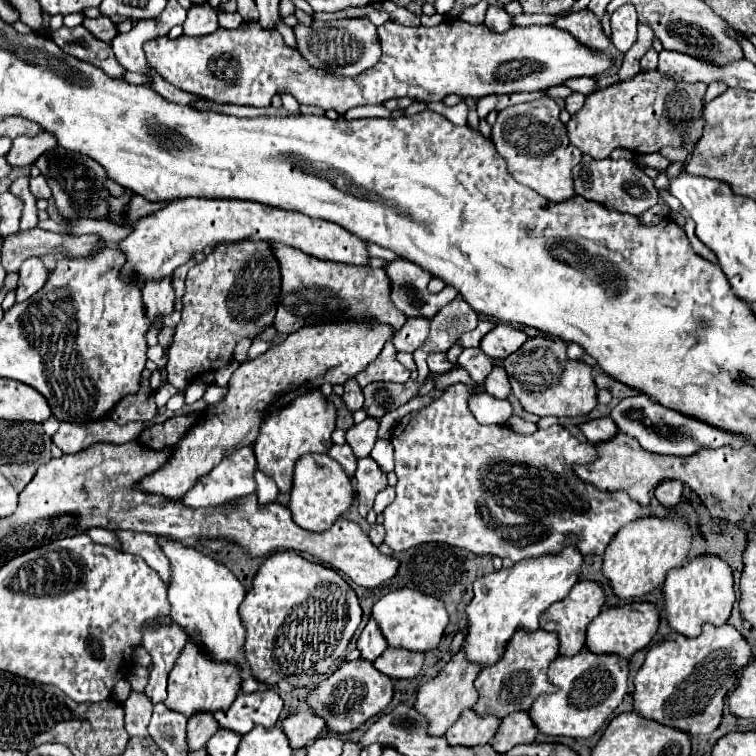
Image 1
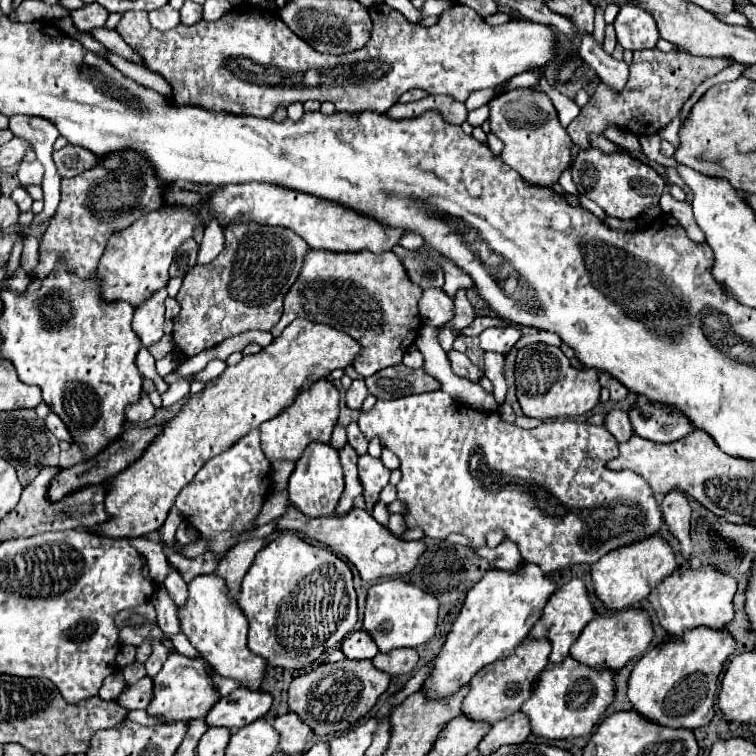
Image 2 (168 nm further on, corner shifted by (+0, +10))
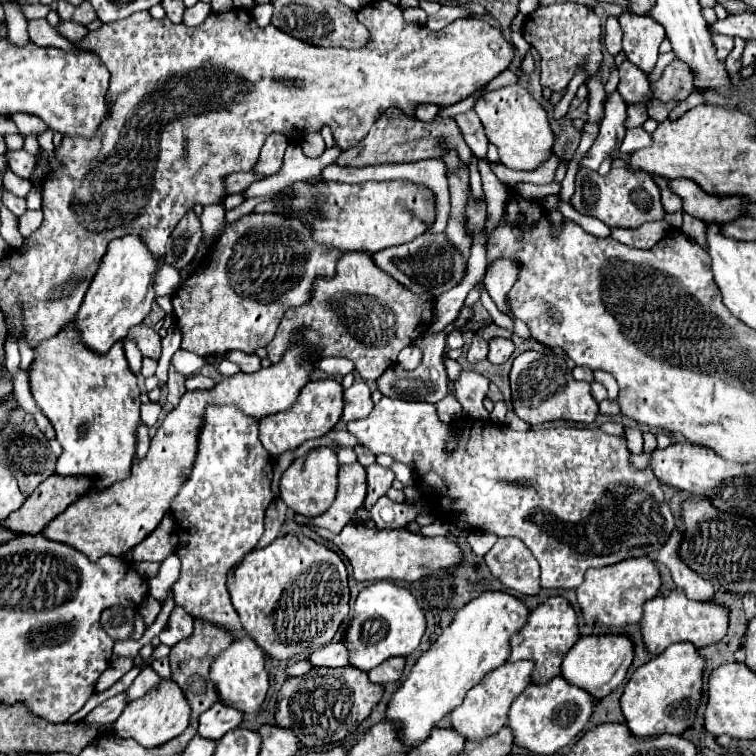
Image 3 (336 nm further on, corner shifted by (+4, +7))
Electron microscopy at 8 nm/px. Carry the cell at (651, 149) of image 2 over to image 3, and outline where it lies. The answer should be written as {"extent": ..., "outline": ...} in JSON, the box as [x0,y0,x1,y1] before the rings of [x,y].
{"extent":[669,179,751,223],"outline":[[[673,179],[669,187],[683,199],[683,211],[687,211],[689,215],[705,223],[711,223],[711,221],[731,223],[731,219],[743,217],[743,207],[751,203],[751,199],[743,195],[721,197],[721,195],[705,193],[691,179]]]}

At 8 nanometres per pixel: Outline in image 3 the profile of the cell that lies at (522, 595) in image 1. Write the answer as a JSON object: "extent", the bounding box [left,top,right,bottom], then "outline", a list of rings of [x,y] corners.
{"extent":[387,591,531,745],"outline":[[[483,591],[463,605],[451,625],[419,657],[403,685],[393,693],[387,719],[393,719],[407,745],[425,741],[449,711],[463,703],[465,691],[475,687],[489,671],[503,665],[511,655],[511,637],[527,623],[531,611],[523,601],[501,591]]]}

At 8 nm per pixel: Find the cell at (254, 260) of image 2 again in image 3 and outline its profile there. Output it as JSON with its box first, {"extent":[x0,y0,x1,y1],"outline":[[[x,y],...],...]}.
{"extent":[173,213,341,357],"outline":[[[249,213],[227,225],[223,235],[211,245],[207,255],[211,255],[209,263],[205,265],[207,271],[203,271],[199,279],[191,285],[187,281],[173,295],[173,317],[183,337],[181,349],[191,351],[199,357],[225,355],[233,349],[253,353],[257,347],[265,347],[273,339],[285,309],[303,305],[307,301],[313,279],[317,275],[335,275],[335,259],[341,257],[341,251],[319,247],[311,239],[309,227],[305,227],[297,219],[271,213]]]}

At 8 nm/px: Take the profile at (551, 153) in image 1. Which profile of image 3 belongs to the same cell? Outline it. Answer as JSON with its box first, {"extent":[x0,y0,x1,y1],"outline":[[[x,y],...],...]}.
{"extent":[475,85,555,171],"outline":[[[511,85],[483,95],[475,105],[475,113],[485,127],[487,139],[497,145],[499,161],[505,167],[517,171],[533,171],[551,159],[555,135],[549,123],[549,115],[525,87]]]}

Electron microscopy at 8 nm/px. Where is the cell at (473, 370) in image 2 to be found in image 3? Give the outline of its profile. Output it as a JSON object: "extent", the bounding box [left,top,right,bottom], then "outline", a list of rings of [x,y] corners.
{"extent":[451,369,489,419],"outline":[[[463,369],[459,379],[451,383],[451,391],[463,407],[463,415],[467,419],[489,419],[489,411],[483,407],[483,399],[489,389],[489,379],[475,371]]]}

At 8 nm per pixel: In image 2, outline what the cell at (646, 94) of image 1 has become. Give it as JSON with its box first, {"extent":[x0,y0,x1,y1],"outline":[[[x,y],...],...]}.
{"extent":[567,48,731,148],"outline":[[[657,48],[633,52],[631,74],[627,80],[627,88],[623,94],[615,96],[605,84],[597,84],[597,92],[591,100],[581,108],[579,116],[567,126],[567,134],[581,148],[589,148],[589,134],[603,134],[603,130],[613,124],[623,130],[641,134],[655,134],[665,128],[681,110],[681,106],[689,100],[695,88],[707,78],[715,76],[731,62],[727,58],[695,58],[681,52],[659,52]]]}

